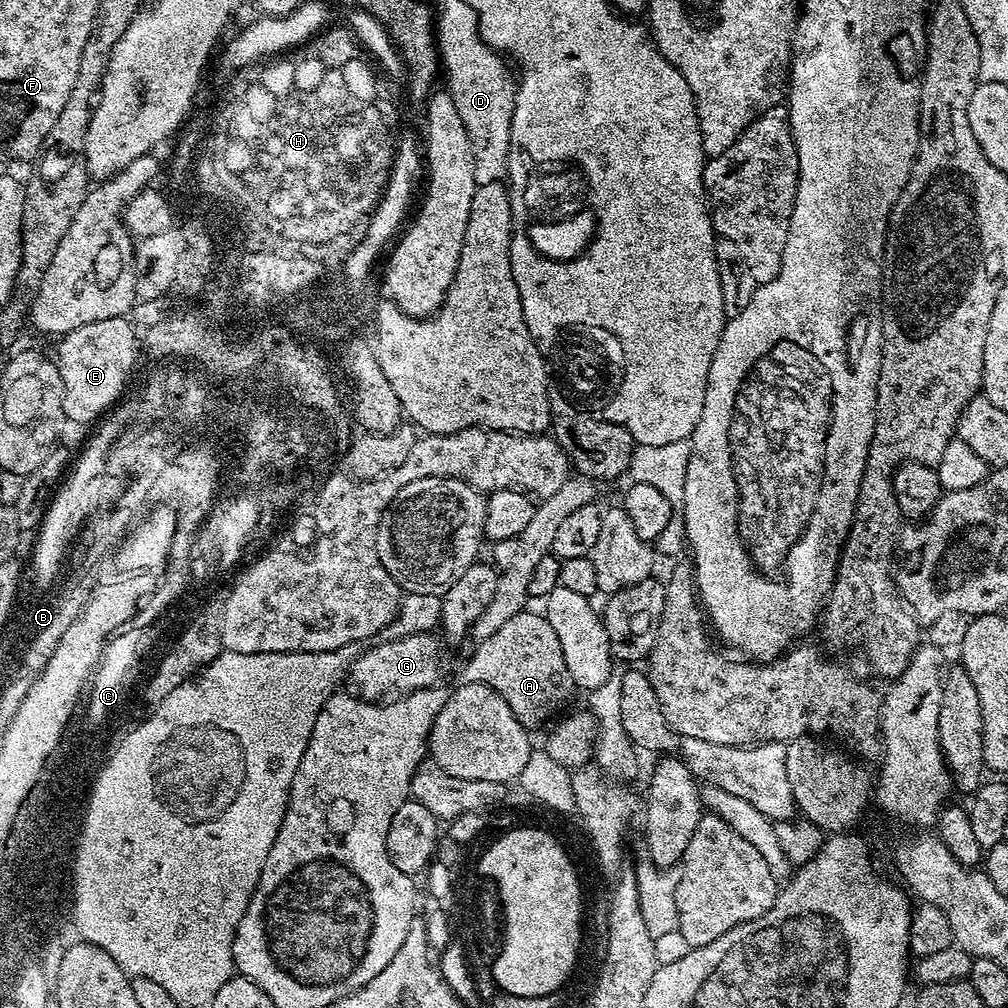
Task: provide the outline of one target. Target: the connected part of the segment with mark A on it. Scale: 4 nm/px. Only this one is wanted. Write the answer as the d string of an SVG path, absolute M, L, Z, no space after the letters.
M525 610L496 630L490 638L479 641L476 645L470 662L461 670L457 683L459 685L484 684L499 693L504 701L513 710L519 722L525 728L534 730L536 726L545 722L546 718L562 707L574 693L575 685L566 670L564 655L560 641L550 622L543 613Z

